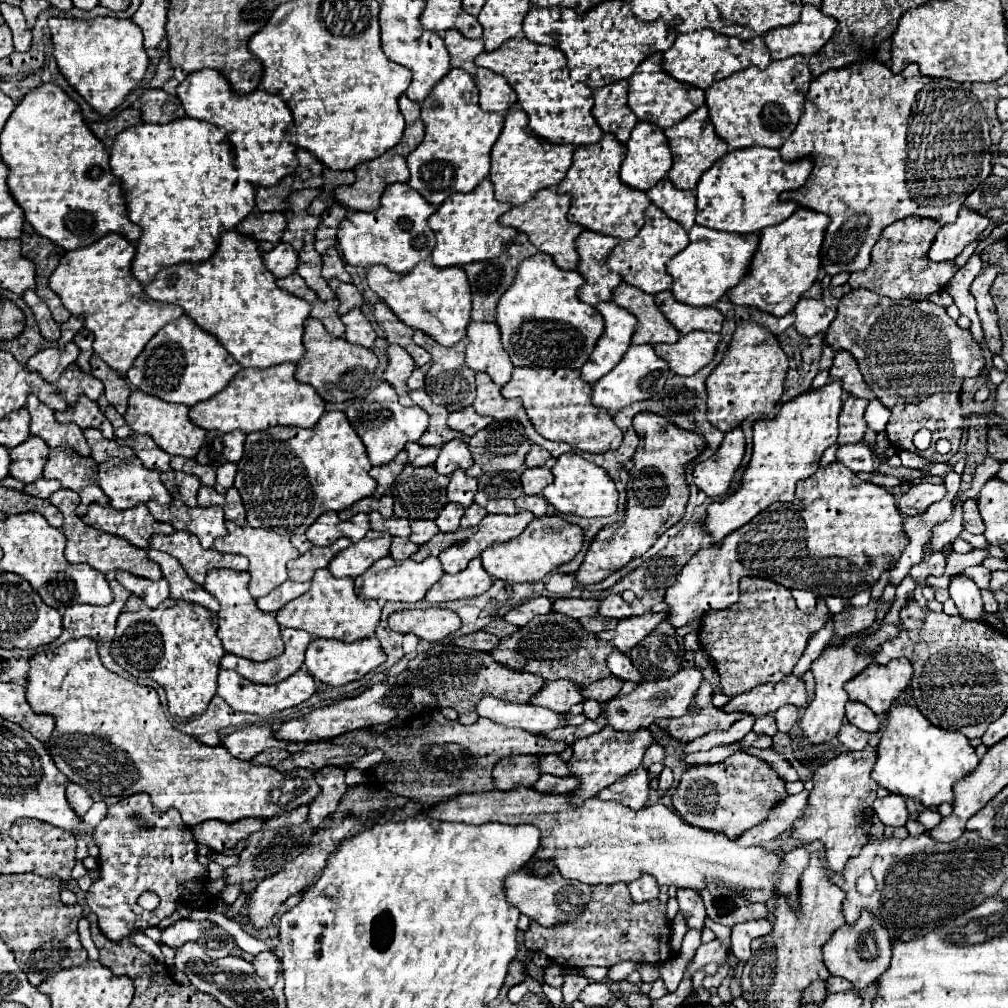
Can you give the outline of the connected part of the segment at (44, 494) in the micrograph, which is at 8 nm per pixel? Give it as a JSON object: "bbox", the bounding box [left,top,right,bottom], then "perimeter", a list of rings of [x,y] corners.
{"bbox":[24,478,60,498],"perimeter":[[[38,478],[32,484],[24,486],[24,492],[30,496],[38,496],[38,498],[48,498],[52,492],[56,492],[60,488],[58,480],[48,480],[48,478]]]}

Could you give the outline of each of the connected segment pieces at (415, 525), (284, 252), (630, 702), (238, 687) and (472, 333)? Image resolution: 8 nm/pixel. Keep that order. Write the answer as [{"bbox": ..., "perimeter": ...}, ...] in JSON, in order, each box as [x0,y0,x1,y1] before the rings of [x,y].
[{"bbox":[410,520,440,544],"perimeter":[[[413,520],[411,521],[411,534],[410,540],[414,542],[414,544],[424,544],[424,542],[428,542],[434,534],[438,534],[440,530],[438,530],[438,526],[434,520]]]},{"bbox":[264,242,298,278],"perimeter":[[[280,242],[274,250],[264,254],[264,264],[276,278],[290,276],[298,268],[298,252],[290,244]]]},{"bbox":[604,666,704,732],"perimeter":[[[692,666],[692,668],[678,670],[672,678],[666,678],[666,680],[642,682],[634,692],[608,702],[608,706],[604,710],[604,714],[608,716],[608,724],[612,728],[618,728],[624,732],[634,732],[638,728],[648,728],[652,722],[656,722],[656,718],[682,716],[682,714],[686,714],[688,706],[692,704],[702,680],[704,680],[702,670]]]},{"bbox":[218,668,316,716],"perimeter":[[[302,668],[298,672],[294,672],[290,678],[286,678],[284,682],[272,684],[272,686],[262,686],[262,684],[244,680],[234,670],[220,670],[220,674],[218,674],[218,696],[222,696],[226,700],[226,704],[230,708],[234,708],[236,712],[268,716],[272,712],[278,712],[278,710],[284,710],[284,708],[290,708],[290,706],[296,706],[296,704],[308,700],[314,692],[316,692],[316,682],[310,676],[310,672],[306,672]]]},{"bbox":[466,322,514,386],"perimeter":[[[470,322],[468,324],[466,366],[474,372],[486,372],[498,386],[512,378],[514,364],[502,348],[500,328],[496,322]]]}]

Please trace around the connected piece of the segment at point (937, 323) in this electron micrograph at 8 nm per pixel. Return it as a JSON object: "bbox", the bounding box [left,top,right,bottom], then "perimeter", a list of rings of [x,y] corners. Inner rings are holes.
{"bbox":[826,288,986,462],"perimeter":[[[856,288],[856,290],[850,290],[848,294],[844,294],[844,298],[840,300],[836,318],[830,324],[830,328],[826,330],[826,342],[834,350],[840,350],[840,348],[848,350],[856,358],[862,376],[866,378],[866,382],[870,384],[870,388],[874,390],[878,400],[890,408],[892,416],[886,426],[886,434],[888,434],[888,440],[894,448],[920,454],[920,456],[928,458],[930,462],[948,462],[958,452],[960,434],[964,428],[962,412],[958,410],[960,386],[966,378],[980,376],[980,372],[986,366],[986,360],[984,360],[980,344],[972,338],[972,332],[960,328],[956,324],[956,320],[952,320],[948,316],[946,308],[936,306],[934,302],[890,300],[886,296],[878,296],[876,292],[872,292],[868,288]],[[938,420],[944,420],[942,428],[936,426]],[[920,428],[928,428],[932,432],[932,444],[924,452],[920,452],[912,444],[912,436]],[[940,438],[946,438],[952,444],[952,450],[948,454],[936,452],[934,444]]]}

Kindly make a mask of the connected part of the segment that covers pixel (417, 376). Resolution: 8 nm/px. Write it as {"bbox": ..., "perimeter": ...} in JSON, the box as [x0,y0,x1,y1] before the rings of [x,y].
{"bbox":[408,364,430,390],"perimeter":[[[428,364],[418,366],[418,368],[416,368],[416,372],[408,378],[408,388],[410,388],[410,390],[424,388],[424,378],[426,378],[426,372],[428,372],[428,370],[430,370],[430,366],[428,366]]]}

